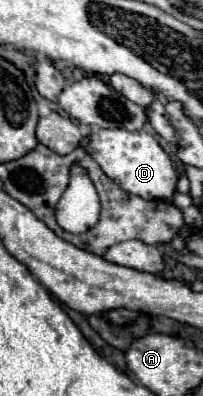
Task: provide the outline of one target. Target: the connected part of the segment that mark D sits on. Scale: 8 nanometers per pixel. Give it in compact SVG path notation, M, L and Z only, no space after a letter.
M99 129L91 131L81 139L81 147L91 153L99 163L103 173L115 181L129 195L139 195L143 199L163 199L171 201L177 183L177 171L161 149L161 145L145 131L127 131L127 129Z

